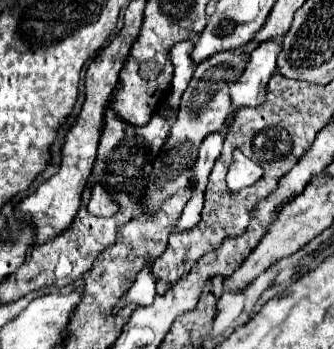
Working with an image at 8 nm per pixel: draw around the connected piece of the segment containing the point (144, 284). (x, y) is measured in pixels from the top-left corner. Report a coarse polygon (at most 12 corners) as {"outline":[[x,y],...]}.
{"outline":[[147,264],[115,310],[135,304],[151,306],[155,278]]}

